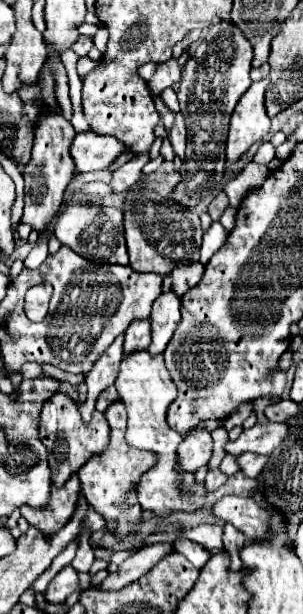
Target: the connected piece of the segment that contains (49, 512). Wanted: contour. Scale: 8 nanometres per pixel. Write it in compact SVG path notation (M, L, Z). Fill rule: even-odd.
M72 475L72 479L60 489L52 485L50 505L44 511L32 511L32 507L24 507L20 509L20 513L42 535L52 537L72 519L78 505L78 495L80 495L80 483L76 475Z

